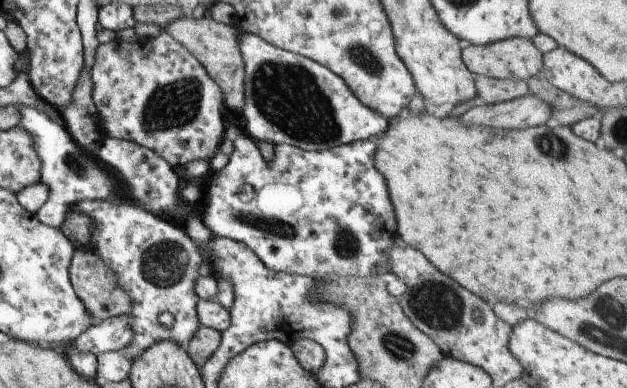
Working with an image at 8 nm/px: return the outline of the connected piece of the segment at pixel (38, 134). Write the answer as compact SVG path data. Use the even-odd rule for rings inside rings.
M18 107L18 115L20 121L17 127L24 129L32 137L34 151L40 159L39 182L48 187L46 201L33 213L40 223L60 229L66 209L80 201L108 201L112 205L127 204L120 183L105 173L98 166L97 161L90 159L90 155L72 141L69 133L60 127L52 116L46 115L42 109L36 107Z

